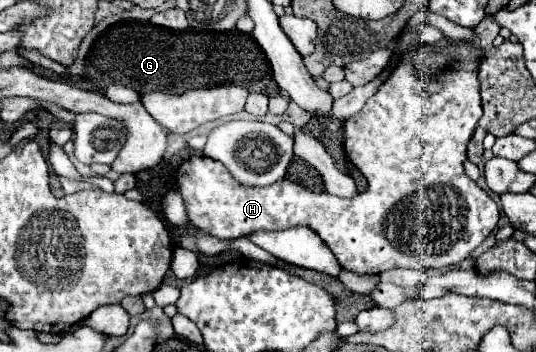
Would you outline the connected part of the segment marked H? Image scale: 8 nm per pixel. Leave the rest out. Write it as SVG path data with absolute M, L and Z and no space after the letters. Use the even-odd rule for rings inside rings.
M444 38L444 40L440 40L432 45L420 43L418 46L410 48L410 50L404 54L402 62L396 66L396 70L390 74L390 78L388 78L388 80L380 86L380 90L364 104L364 108L362 108L358 114L354 114L352 118L346 120L346 124L344 124L344 130L346 130L344 148L346 148L346 154L348 154L348 158L352 160L352 164L354 164L354 166L364 174L364 178L368 180L368 190L366 190L366 192L356 194L354 198L346 200L346 198L336 198L336 196L332 196L332 194L328 194L328 192L320 192L320 194L310 192L310 190L302 188L300 184L296 184L296 182L292 182L292 180L286 180L286 178L284 178L284 180L278 180L278 182L274 182L274 184L270 184L270 186L244 186L244 184L236 182L236 180L232 178L232 174L230 174L226 168L222 168L222 164L220 164L218 160L212 160L212 158L208 158L208 156L192 156L192 158L188 158L186 162L182 162L182 164L178 166L178 170L176 170L176 188L178 188L178 192L180 192L182 200L184 200L186 214L188 214L188 222L190 222L194 228L198 228L198 230L202 230L202 232L206 232L206 234L210 234L210 236L216 236L216 238L220 238L220 240L242 238L242 236L248 236L248 234L258 232L258 230L286 230L286 228L294 228L294 226L308 226L308 228L312 228L316 234L320 234L320 238L326 242L326 246L328 246L328 248L332 250L332 254L336 256L338 264L340 264L344 270L354 272L354 274L380 274L380 272L386 272L386 270L390 270L390 268L422 268L422 270L430 270L430 268L448 268L448 266L458 264L458 262L464 260L476 246L482 244L482 240L496 228L498 216L500 216L496 202L494 202L474 180L470 180L470 178L466 176L464 166L462 166L464 160L466 160L466 146L468 146L468 140L472 138L474 128L476 128L476 124L478 124L478 120L480 120L480 116L482 116L480 92L478 92L478 68L482 61L483 54L480 50L469 46L470 44L464 44L461 41L458 42L451 38ZM422 45L424 45L425 48L426 46L432 48L432 50L439 50L443 48L443 46L454 47L454 50L456 50L454 66L452 66L448 72L440 74L438 78L432 78L432 82L428 82L428 84L420 82L418 76L414 76L414 64L410 64L410 56L414 56L414 52Z

